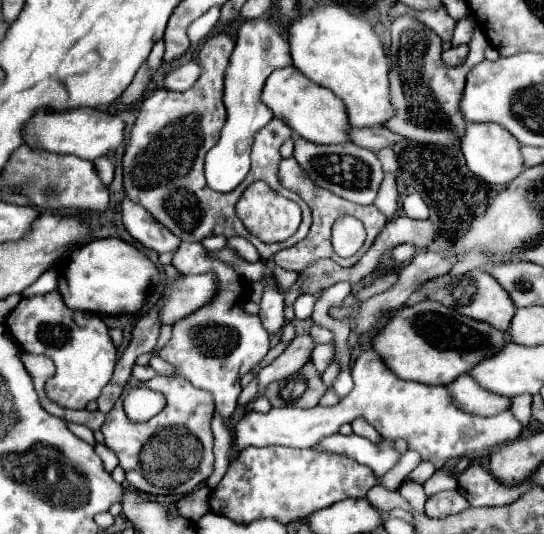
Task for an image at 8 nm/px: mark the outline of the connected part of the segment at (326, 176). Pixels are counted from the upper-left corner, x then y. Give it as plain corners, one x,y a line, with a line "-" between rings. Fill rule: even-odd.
296,138
294,158
302,170
318,186
342,196
354,204
372,204
382,182
382,164
372,150
360,148
356,144
314,144
304,138

